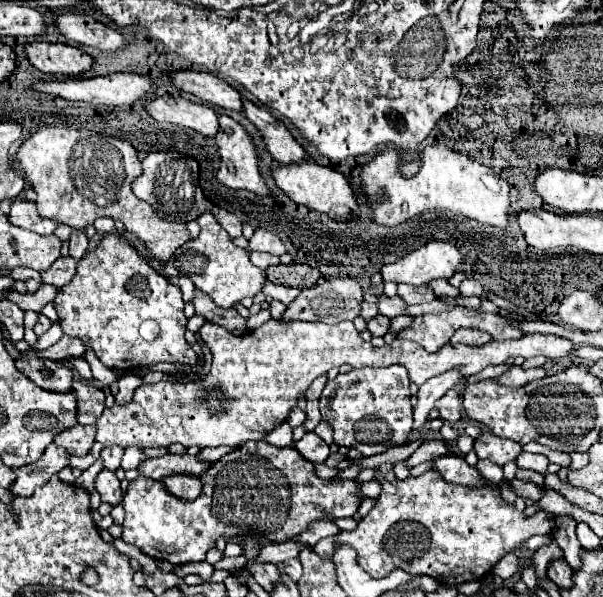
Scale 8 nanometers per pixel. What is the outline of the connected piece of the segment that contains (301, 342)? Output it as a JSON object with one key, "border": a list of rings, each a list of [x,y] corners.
{"border":[[[271,319],[243,337],[235,337],[219,325],[205,323],[198,332],[213,353],[209,375],[203,381],[187,385],[169,381],[141,385],[131,403],[103,411],[95,423],[95,441],[103,445],[135,445],[143,449],[169,447],[173,443],[185,447],[243,447],[247,441],[261,441],[273,427],[281,425],[297,403],[297,397],[303,395],[319,375],[327,375],[329,369],[345,363],[351,367],[389,367],[397,363],[407,369],[415,385],[423,385],[427,379],[449,369],[459,369],[463,377],[469,377],[489,365],[501,365],[509,357],[527,359],[545,355],[549,359],[561,359],[575,351],[575,345],[569,339],[541,333],[523,335],[513,341],[489,341],[483,347],[447,343],[437,353],[427,353],[421,345],[403,339],[395,339],[393,345],[373,347],[369,341],[361,339],[353,321],[325,325],[307,321],[283,323]]]}

